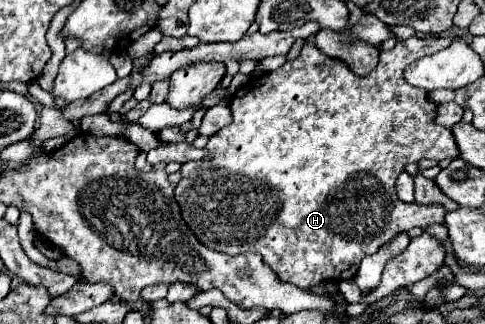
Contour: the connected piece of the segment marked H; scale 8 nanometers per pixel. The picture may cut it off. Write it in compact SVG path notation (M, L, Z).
M410 37L406 41L398 41L394 49L390 51L382 51L380 53L380 61L378 67L372 69L366 77L356 77L342 61L338 59L330 59L324 53L320 53L312 43L306 43L300 51L300 57L294 61L286 61L280 69L270 71L266 75L262 75L258 79L258 83L244 93L242 97L236 95L230 101L230 109L232 109L232 117L234 121L226 127L222 127L218 133L214 133L208 143L206 143L206 151L208 155L200 161L190 161L184 163L180 167L182 179L174 189L174 197L180 205L180 213L182 219L186 221L186 225L190 227L190 231L198 237L200 243L204 243L208 249L226 253L226 255L240 255L246 251L258 251L262 257L268 257L268 265L274 269L274 273L288 283L294 283L296 287L310 287L310 285L318 285L322 281L342 281L342 279L352 279L358 273L360 261L366 255L374 255L384 243L388 243L396 233L402 231L410 231L412 227L428 227L432 223L444 223L444 215L446 209L442 205L418 205L418 203L404 203L396 197L396 177L404 171L404 165L410 161L420 161L424 157L438 157L438 159L452 159L458 157L458 149L452 137L450 129L442 129L440 125L434 123L436 117L436 105L428 99L428 93L422 89L416 89L408 83L404 83L404 69L406 65L410 65L412 61L424 57L424 55L432 55L444 47L448 47L452 43L450 37L438 37L438 39L418 39L418 37Z

